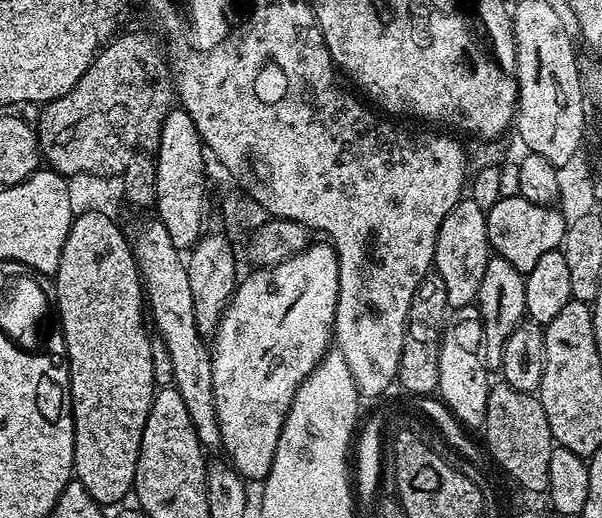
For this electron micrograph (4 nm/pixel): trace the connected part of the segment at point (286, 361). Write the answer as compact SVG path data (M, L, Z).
M310 243L298 255L271 267L257 268L257 273L250 274L245 281L243 278L224 309L214 338L216 346L213 344L210 349L214 407L218 411L223 452L228 452L227 460L245 482L260 483L267 477L294 395L329 352L336 324L339 270L340 264L331 244Z

